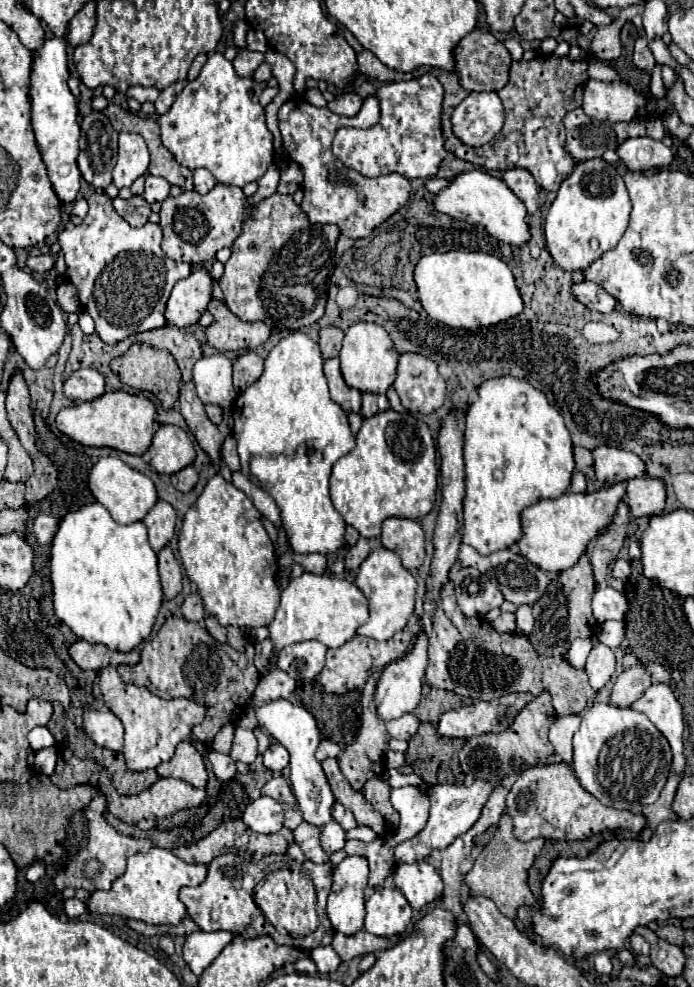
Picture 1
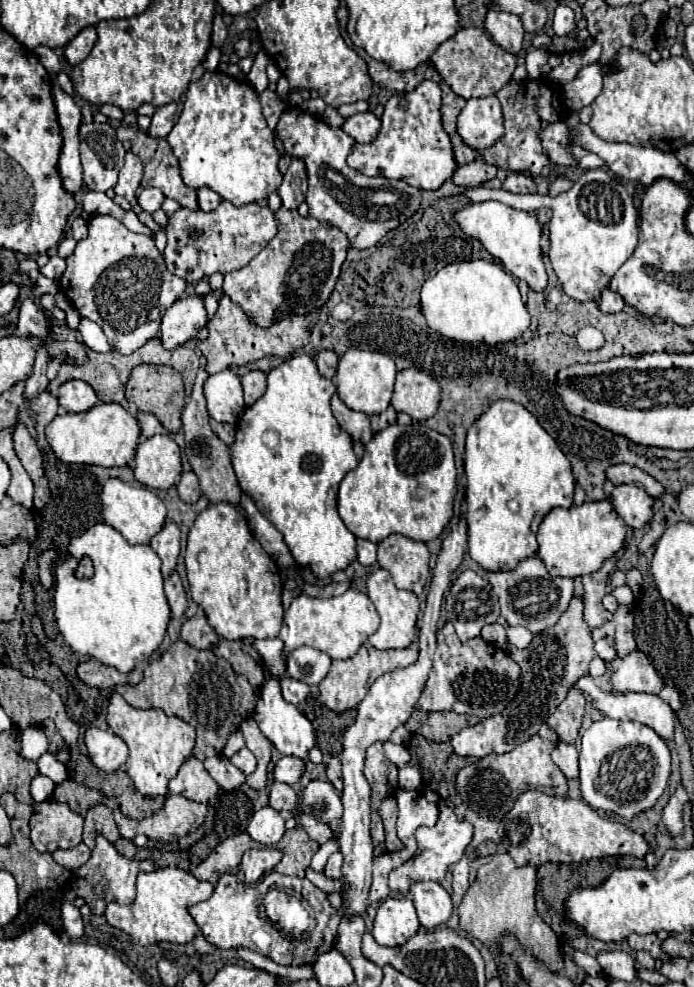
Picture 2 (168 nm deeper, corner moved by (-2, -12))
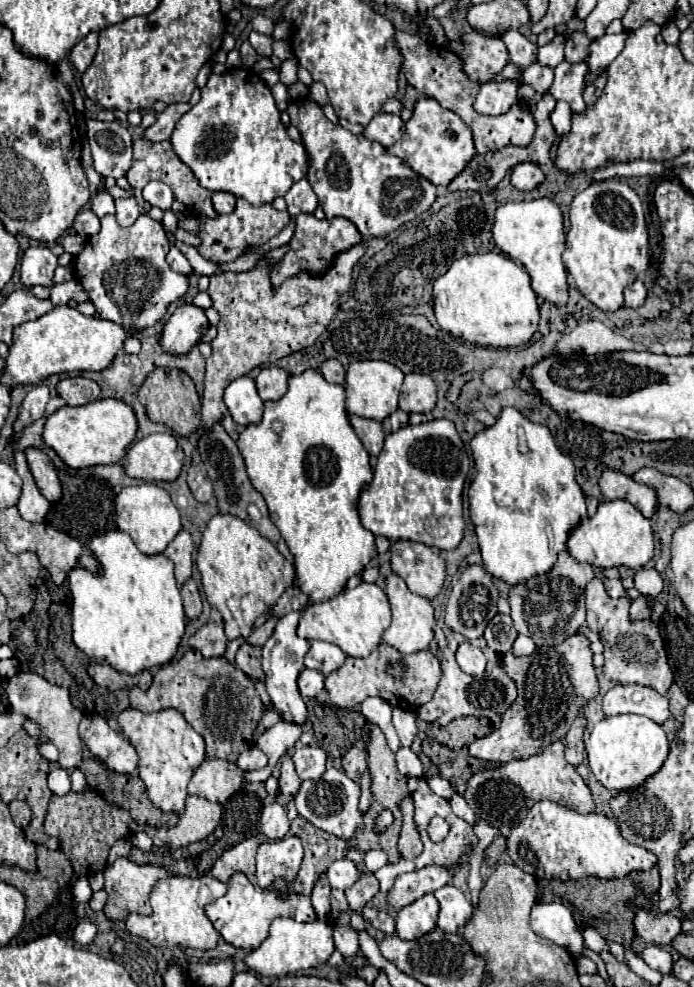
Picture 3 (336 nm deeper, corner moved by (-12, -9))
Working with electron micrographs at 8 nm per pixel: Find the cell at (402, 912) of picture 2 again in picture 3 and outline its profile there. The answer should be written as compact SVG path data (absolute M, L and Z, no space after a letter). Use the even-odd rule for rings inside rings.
M432 893L402 907L396 915L396 935L404 941L418 939L436 927L438 903Z

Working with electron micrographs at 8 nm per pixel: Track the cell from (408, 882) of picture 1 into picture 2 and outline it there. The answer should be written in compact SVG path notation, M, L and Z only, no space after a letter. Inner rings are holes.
M416 882L410 886L410 898L416 906L420 926L432 930L448 922L452 914L450 894L438 882Z

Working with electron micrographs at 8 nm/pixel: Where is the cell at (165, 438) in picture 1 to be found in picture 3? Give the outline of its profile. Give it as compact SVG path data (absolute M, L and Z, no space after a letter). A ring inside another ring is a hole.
M154 433L134 441L126 453L126 475L142 481L176 481L184 451L170 433Z

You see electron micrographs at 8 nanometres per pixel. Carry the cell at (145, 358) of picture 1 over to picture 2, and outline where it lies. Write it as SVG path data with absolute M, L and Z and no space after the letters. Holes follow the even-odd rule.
M140 364L132 370L132 376L126 384L126 398L128 402L136 404L140 412L154 414L168 432L178 432L182 428L180 414L184 410L184 384L182 374L170 366L156 366L156 364Z

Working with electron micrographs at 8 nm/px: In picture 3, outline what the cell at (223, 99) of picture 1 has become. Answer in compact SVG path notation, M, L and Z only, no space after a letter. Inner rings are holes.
M250 67L228 69L222 75L212 73L208 77L206 87L202 87L200 101L180 117L170 141L172 141L174 153L180 157L182 163L186 163L192 169L194 177L204 189L228 191L236 197L246 199L252 205L264 205L264 203L272 203L276 197L284 197L296 181L306 177L306 171L308 171L306 151L302 149L300 143L294 143L288 137L268 85ZM214 137L228 139L228 143L214 143L212 141Z

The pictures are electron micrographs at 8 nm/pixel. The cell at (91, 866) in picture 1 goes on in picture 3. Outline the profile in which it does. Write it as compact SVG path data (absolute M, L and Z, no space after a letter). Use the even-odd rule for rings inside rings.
M118 857L112 865L106 865L104 867L104 891L108 893L108 901L104 905L106 917L112 921L118 921L118 919L122 921L122 919L126 919L126 915L130 911L140 911L140 913L150 915L152 907L148 903L148 895L150 895L152 885L156 883L156 879L162 879L162 877L168 877L164 867L138 865L138 863L132 863L128 857Z

